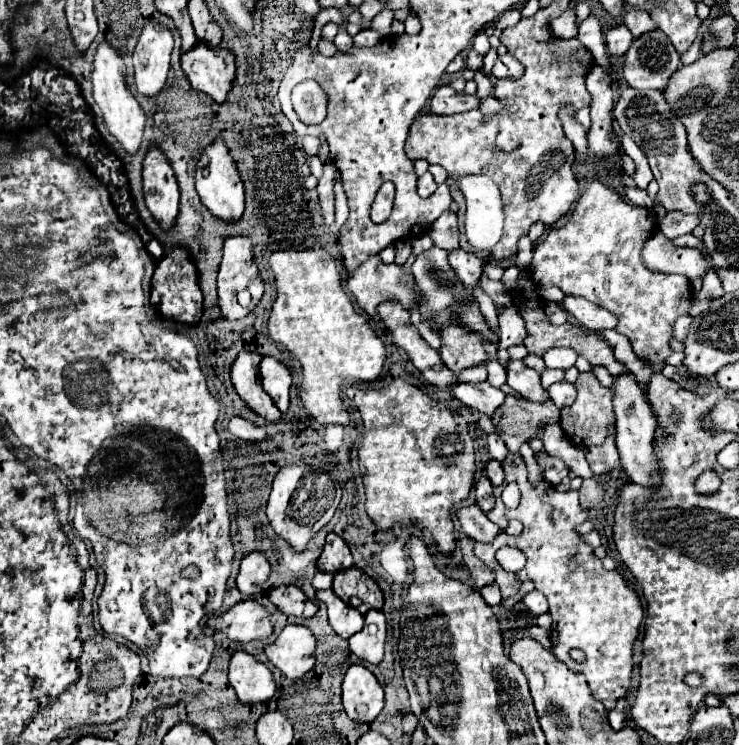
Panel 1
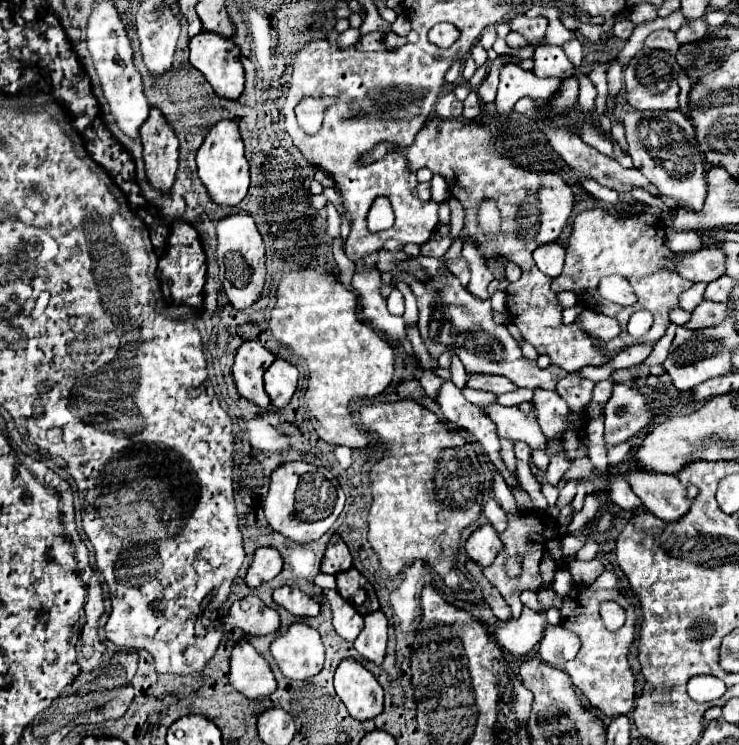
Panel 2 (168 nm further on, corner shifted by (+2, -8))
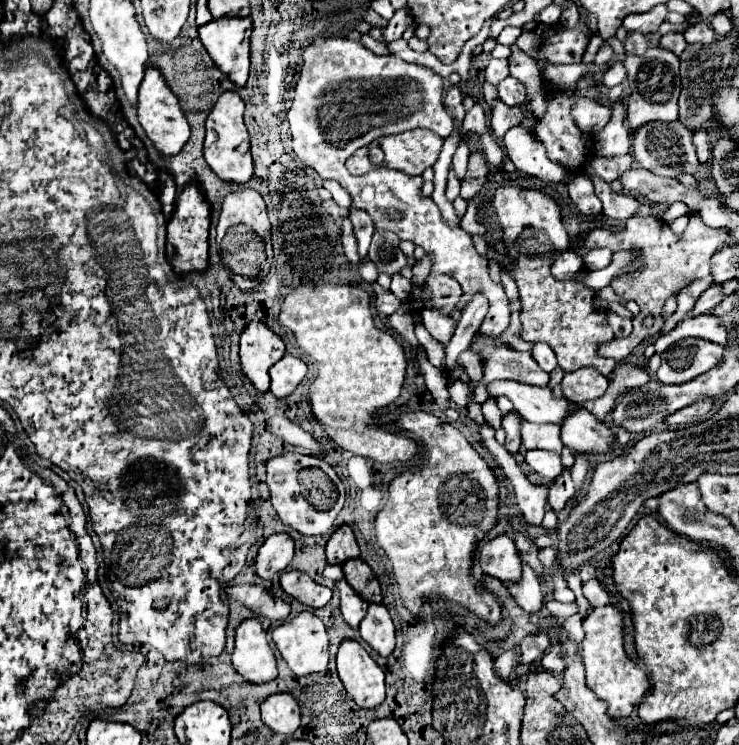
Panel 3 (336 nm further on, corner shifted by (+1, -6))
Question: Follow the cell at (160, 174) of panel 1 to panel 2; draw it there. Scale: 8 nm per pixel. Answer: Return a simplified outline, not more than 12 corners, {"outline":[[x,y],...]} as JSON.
{"outline":[[151,106],[139,128],[151,186],[169,192],[179,140]]}

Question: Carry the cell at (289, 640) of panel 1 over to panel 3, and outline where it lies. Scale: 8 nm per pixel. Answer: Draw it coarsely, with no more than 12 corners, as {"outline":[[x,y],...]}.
{"outline":[[312,612],[274,628],[296,676],[324,672],[328,636]]}

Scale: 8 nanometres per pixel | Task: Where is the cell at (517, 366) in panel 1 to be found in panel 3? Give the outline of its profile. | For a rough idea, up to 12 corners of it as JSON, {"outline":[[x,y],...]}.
{"outline":[[578,406],[560,426],[562,444],[600,454],[612,430]]}

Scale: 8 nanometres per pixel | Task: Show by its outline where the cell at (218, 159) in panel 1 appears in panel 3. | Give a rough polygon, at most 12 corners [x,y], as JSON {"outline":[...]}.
{"outline":[[238,94],[206,120],[204,160],[224,182],[254,174]]}

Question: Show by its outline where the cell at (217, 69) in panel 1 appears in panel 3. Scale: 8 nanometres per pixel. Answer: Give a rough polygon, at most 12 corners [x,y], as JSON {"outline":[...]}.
{"outline":[[250,18],[198,28],[218,70],[240,88],[250,74]]}

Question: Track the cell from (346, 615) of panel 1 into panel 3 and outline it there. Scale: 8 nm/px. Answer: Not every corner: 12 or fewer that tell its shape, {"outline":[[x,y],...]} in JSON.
{"outline":[[346,580],[336,582],[340,590],[340,612],[358,630],[366,616],[364,602],[348,586]]}

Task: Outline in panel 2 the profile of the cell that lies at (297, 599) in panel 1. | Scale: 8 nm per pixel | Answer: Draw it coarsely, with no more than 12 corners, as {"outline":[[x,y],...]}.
{"outline":[[281,586],[273,600],[295,616],[317,616],[319,602],[297,586]]}

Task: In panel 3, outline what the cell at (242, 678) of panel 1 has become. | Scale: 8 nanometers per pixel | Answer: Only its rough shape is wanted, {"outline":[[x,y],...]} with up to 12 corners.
{"outline":[[258,620],[238,626],[232,664],[248,682],[278,676]]}

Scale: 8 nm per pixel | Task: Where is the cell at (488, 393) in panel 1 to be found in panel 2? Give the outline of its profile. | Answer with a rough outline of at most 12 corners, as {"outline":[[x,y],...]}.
{"outline":[[517,406],[485,408],[497,424],[499,438],[521,440],[537,450],[547,438],[535,410],[525,414]]}

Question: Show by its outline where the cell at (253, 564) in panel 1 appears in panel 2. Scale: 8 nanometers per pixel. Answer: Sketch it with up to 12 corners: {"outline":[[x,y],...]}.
{"outline":[[263,546],[255,552],[245,582],[257,588],[283,568],[281,554]]}

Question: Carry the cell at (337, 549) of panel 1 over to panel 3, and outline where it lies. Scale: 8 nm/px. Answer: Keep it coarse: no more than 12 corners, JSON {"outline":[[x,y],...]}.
{"outline":[[340,526],[326,544],[328,564],[358,558],[350,526]]}

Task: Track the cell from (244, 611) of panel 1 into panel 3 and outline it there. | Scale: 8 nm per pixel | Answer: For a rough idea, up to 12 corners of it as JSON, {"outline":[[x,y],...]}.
{"outline":[[258,584],[234,586],[230,598],[268,620],[286,620],[290,606]]}

